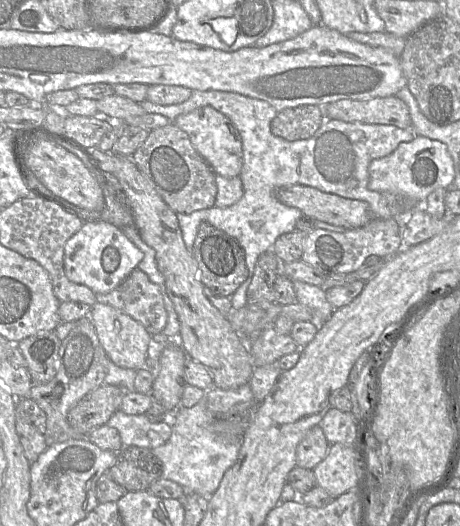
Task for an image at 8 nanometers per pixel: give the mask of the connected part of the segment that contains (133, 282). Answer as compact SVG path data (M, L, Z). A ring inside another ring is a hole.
M138 267L112 291L96 294L96 299L138 321L151 335L163 331L167 323L167 311L158 285Z

